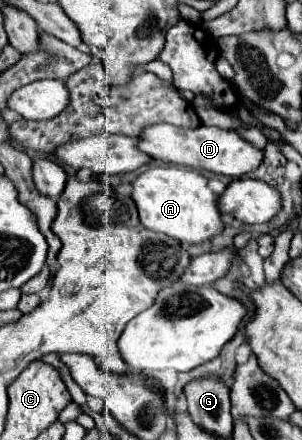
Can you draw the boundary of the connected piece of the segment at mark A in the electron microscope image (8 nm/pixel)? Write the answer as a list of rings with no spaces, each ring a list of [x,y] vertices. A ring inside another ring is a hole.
[[[175,166],[149,168],[131,182],[131,198],[137,206],[139,220],[145,228],[167,234],[175,240],[187,240],[189,244],[201,244],[221,232],[221,214],[217,210],[217,194],[207,188],[207,178],[193,170]]]

